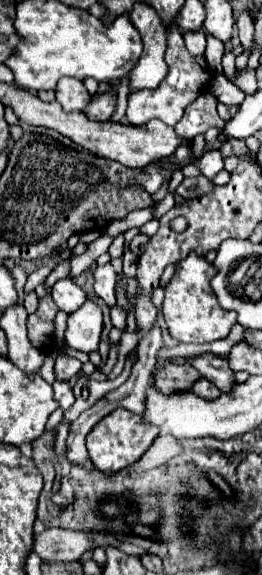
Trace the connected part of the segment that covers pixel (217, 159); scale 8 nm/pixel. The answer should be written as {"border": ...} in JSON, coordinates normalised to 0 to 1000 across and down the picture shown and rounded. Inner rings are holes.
{"border":[[[832,261],[790,264],[767,277],[744,282],[767,303],[809,311],[855,292],[851,273]]]}

